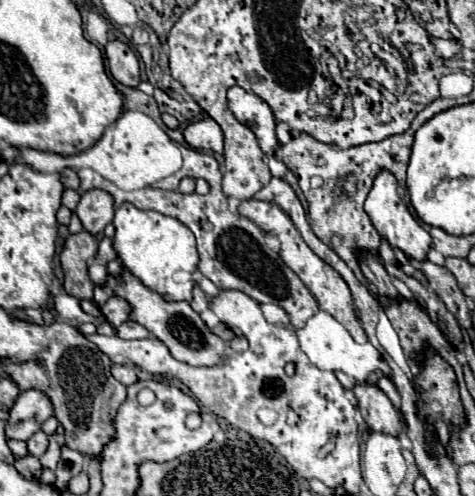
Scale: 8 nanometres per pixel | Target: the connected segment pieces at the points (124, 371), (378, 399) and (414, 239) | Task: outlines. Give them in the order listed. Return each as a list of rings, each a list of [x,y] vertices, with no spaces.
[[[112,366],[112,376],[122,382],[124,386],[130,386],[130,384],[136,384],[138,382],[138,376],[132,368],[120,368],[120,366]]]
[[[356,384],[352,392],[358,400],[358,408],[362,412],[362,418],[366,420],[366,424],[372,432],[386,432],[390,436],[400,436],[402,418],[394,410],[388,396],[378,386]]]
[[[380,172],[374,180],[374,186],[366,198],[366,204],[364,204],[374,228],[378,230],[378,234],[392,246],[392,248],[400,248],[406,256],[414,258],[414,260],[426,260],[428,256],[428,250],[432,248],[432,240],[430,240],[430,234],[420,228],[420,224],[414,220],[414,216],[410,214],[408,206],[402,202],[402,198],[398,196],[398,182],[396,178],[390,174],[390,172]]]

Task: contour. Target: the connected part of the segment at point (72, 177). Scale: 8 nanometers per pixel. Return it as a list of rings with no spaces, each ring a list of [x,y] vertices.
[[[66,168],[66,170],[62,172],[62,184],[64,184],[64,188],[78,190],[78,186],[80,186],[80,178],[78,178],[76,170],[70,170],[70,168]]]

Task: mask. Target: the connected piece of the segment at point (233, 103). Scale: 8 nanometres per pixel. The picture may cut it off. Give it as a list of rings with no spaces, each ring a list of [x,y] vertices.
[[[232,86],[228,90],[228,108],[236,116],[238,122],[248,126],[266,156],[274,156],[274,148],[278,148],[276,138],[276,120],[270,112],[270,106],[252,92],[246,92],[240,86]]]

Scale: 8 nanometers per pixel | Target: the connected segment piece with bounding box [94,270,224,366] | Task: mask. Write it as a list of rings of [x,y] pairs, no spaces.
[[[124,270],[120,280],[108,276],[106,286],[96,286],[94,290],[96,304],[104,304],[112,294],[130,302],[132,306],[130,320],[146,326],[158,340],[162,340],[168,346],[174,358],[188,362],[192,366],[216,366],[222,362],[220,354],[224,350],[224,342],[206,328],[202,318],[190,308],[188,302],[166,302],[160,294],[148,290],[140,280],[136,280],[128,270]]]

